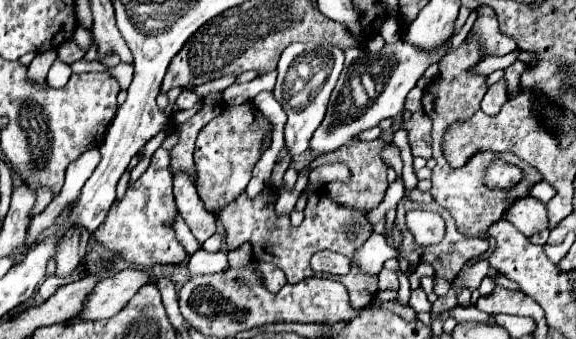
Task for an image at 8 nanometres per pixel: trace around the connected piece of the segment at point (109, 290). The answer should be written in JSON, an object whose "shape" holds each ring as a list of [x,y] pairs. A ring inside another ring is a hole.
{"shape":[[[123,268],[113,276],[103,278],[93,292],[87,296],[85,310],[81,312],[83,320],[99,320],[115,316],[133,296],[135,292],[147,284],[147,276],[151,276],[145,268]]]}

